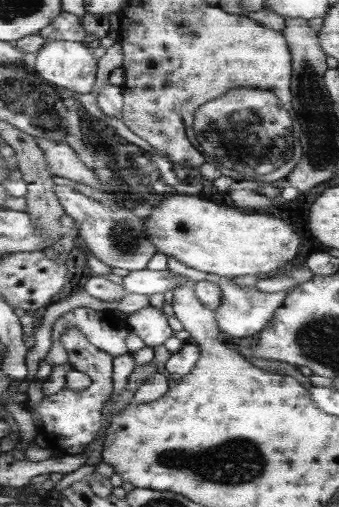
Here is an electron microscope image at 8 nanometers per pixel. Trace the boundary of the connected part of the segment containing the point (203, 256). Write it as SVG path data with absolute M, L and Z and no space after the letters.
M176 196L164 200L154 208L150 218L146 218L146 232L150 240L158 245L161 252L168 257L174 257L192 268L217 274L228 278L236 276L274 276L284 269L288 269L294 260L300 256L302 250L302 236L296 228L286 222L284 218L270 216L270 214L246 214L238 208L226 208L210 200L202 200L200 196Z

